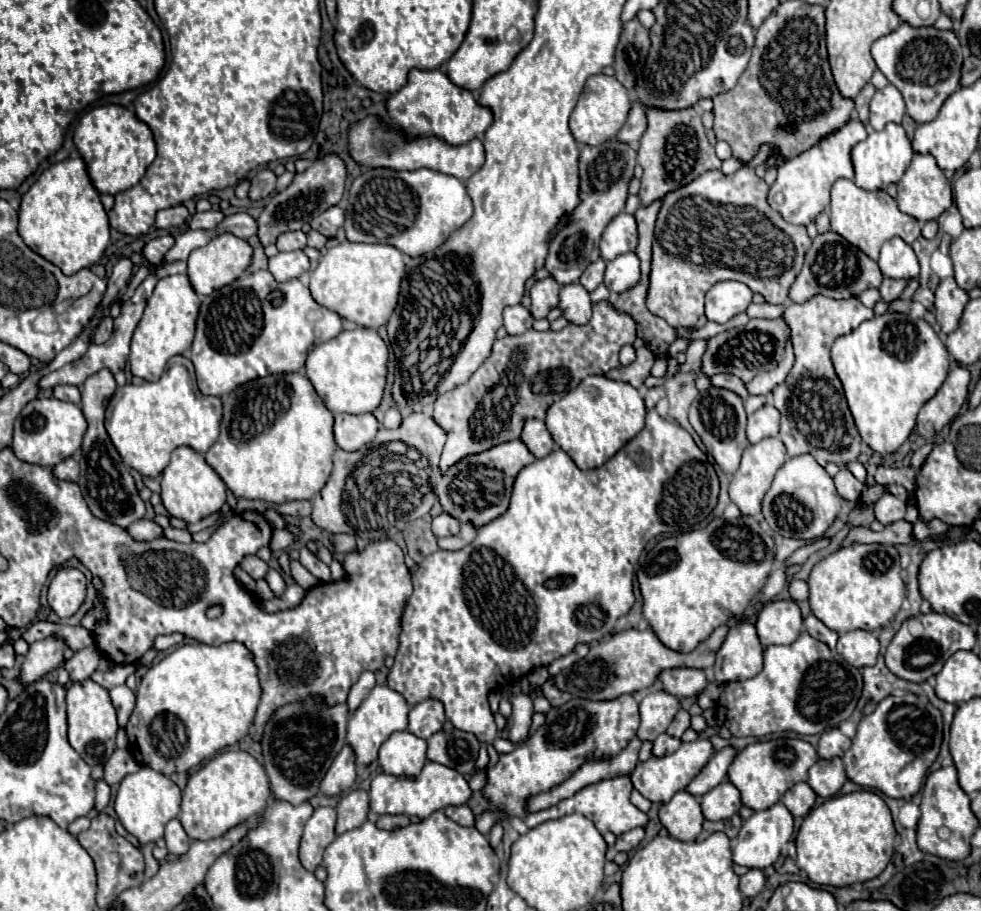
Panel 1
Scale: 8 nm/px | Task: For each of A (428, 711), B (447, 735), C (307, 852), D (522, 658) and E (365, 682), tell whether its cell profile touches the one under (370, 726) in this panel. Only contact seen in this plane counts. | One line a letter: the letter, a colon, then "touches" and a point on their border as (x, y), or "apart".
A: touches (407, 718)
B: apart
C: apart
D: touches (399, 694)
E: touches (363, 700)

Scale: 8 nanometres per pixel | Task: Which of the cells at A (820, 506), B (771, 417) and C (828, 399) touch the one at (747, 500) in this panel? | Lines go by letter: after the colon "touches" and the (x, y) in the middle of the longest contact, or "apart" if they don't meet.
A: touches (771, 483)
B: touches (766, 437)
C: touches (783, 444)

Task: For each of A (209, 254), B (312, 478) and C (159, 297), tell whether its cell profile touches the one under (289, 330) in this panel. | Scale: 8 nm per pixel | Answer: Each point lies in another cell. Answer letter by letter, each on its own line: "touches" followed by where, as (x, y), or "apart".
A: touches (225, 285)
B: touches (283, 373)
C: touches (195, 324)

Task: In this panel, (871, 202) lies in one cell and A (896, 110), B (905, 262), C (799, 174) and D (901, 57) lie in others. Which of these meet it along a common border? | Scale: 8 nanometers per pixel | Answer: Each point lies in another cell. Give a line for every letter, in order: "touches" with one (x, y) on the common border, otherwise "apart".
A: apart
B: touches (892, 238)
C: touches (831, 187)
D: apart

